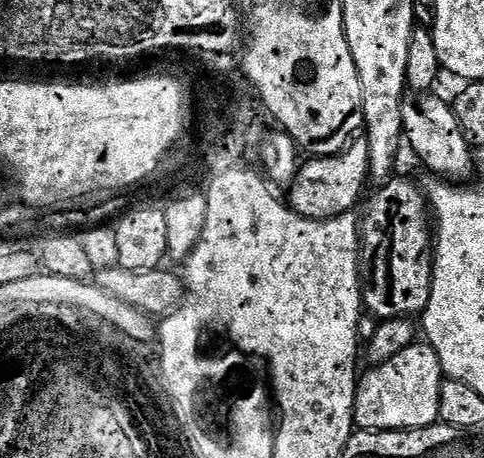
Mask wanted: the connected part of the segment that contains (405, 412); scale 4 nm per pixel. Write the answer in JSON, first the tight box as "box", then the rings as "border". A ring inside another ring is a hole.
{"box":[358,341,442,431],"border":[[[417,341],[412,346],[402,349],[398,357],[378,365],[371,372],[373,375],[363,376],[358,387],[359,407],[361,416],[368,415],[367,426],[373,431],[413,431],[419,427],[433,426],[440,418],[440,384],[442,372],[440,362],[434,353],[434,349]]]}

